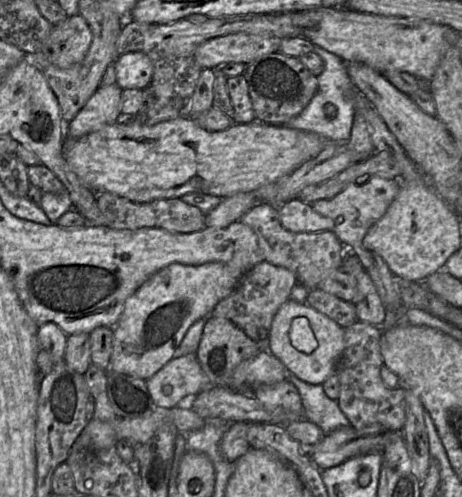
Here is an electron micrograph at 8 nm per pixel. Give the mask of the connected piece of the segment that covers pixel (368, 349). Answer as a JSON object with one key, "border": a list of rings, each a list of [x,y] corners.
{"border":[[[360,320],[344,328],[344,349],[334,372],[340,383],[337,403],[350,425],[363,435],[402,431],[406,419],[404,390],[401,387],[388,388],[380,377],[383,365],[381,335],[381,327]]]}

